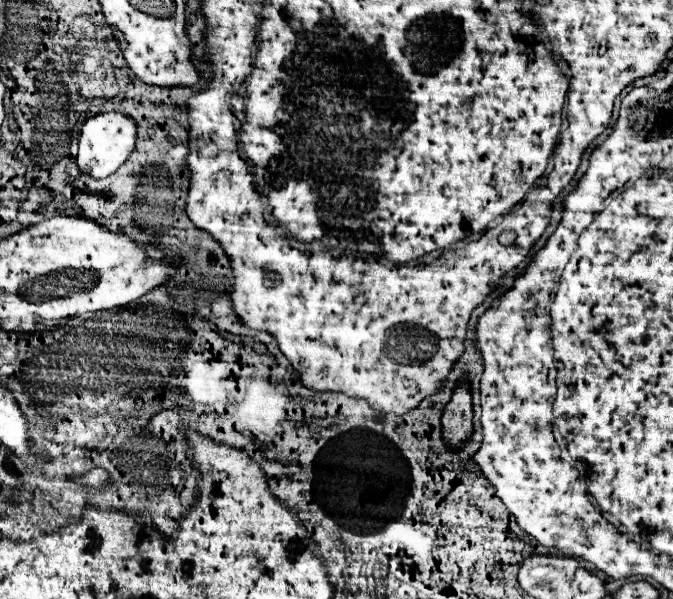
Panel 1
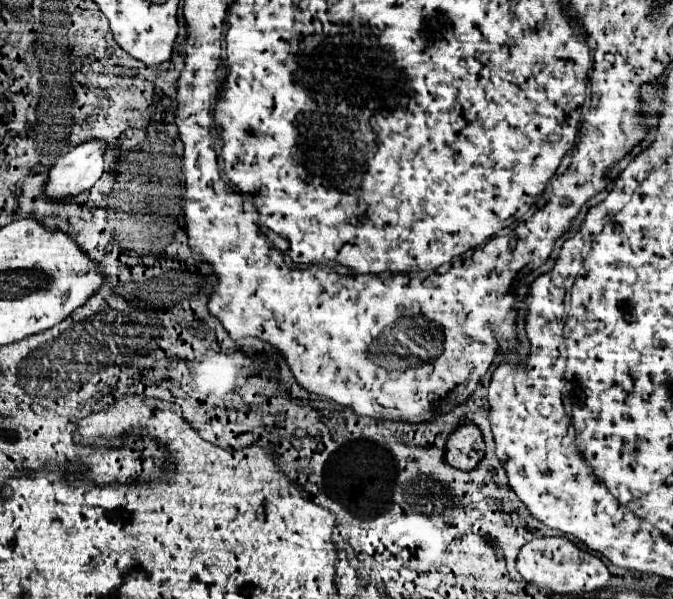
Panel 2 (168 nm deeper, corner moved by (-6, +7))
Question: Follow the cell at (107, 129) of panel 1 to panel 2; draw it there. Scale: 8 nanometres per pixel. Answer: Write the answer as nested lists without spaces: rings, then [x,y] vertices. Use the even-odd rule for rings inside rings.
[[[88,141],[52,161],[44,185],[44,197],[50,201],[70,201],[88,191],[104,171],[104,141]]]

